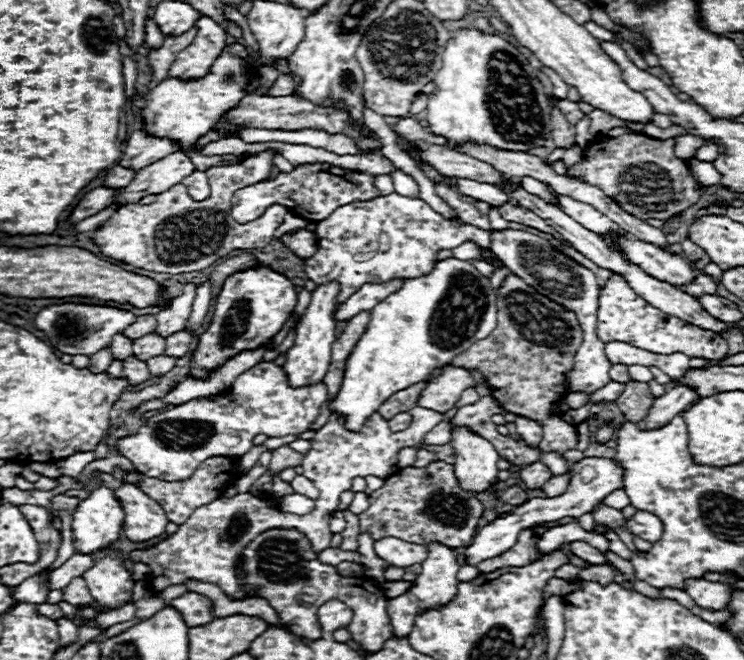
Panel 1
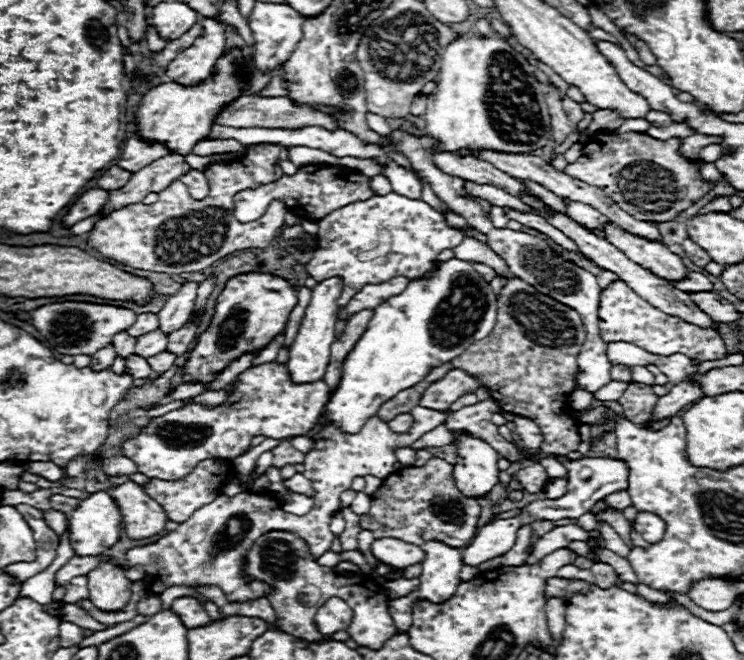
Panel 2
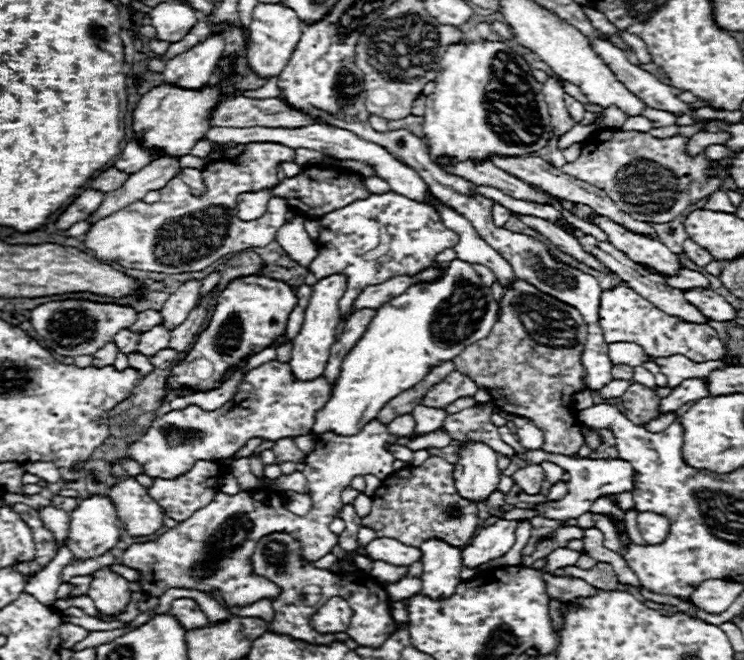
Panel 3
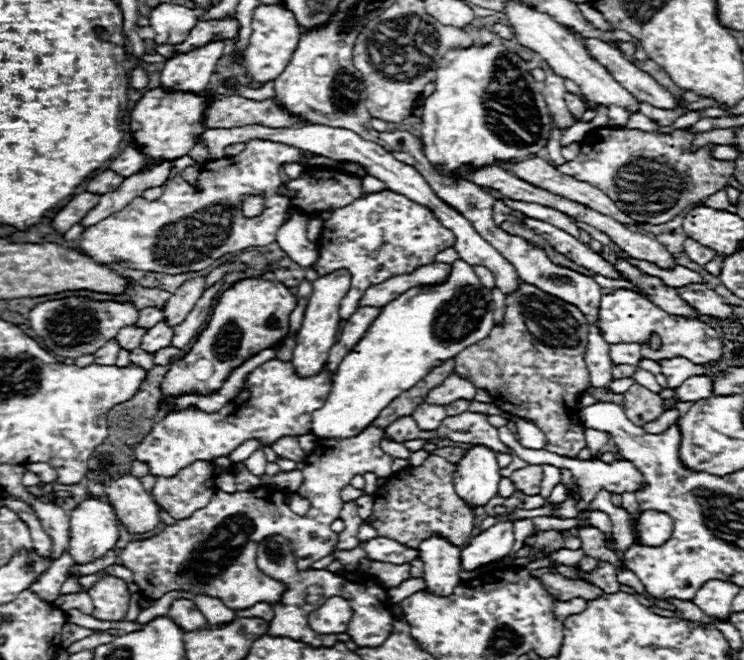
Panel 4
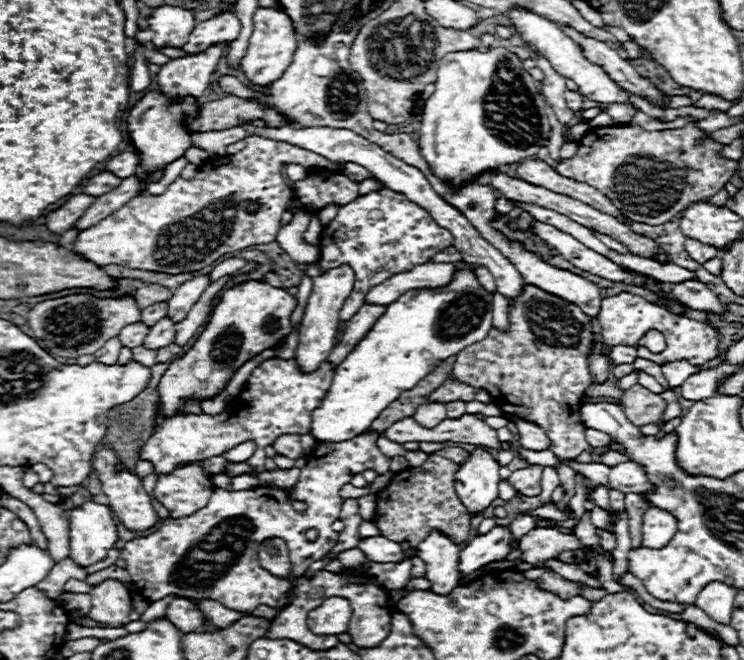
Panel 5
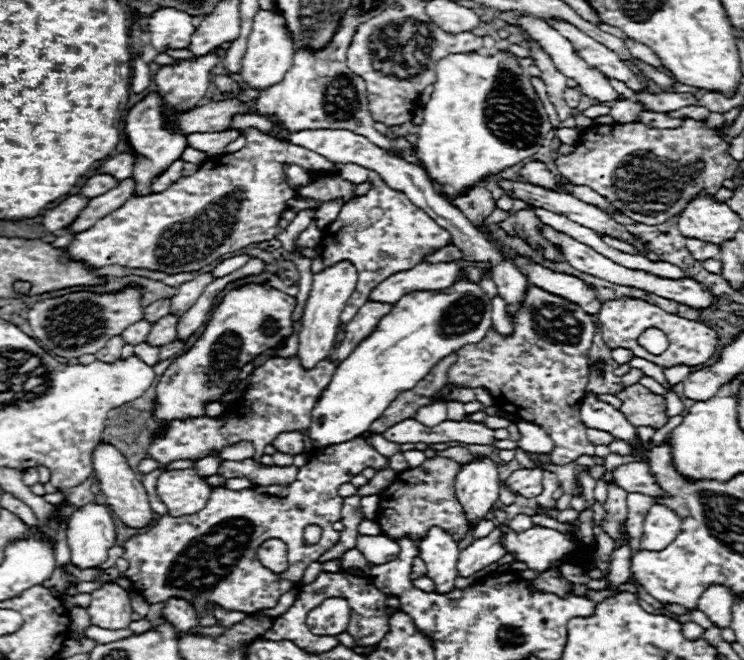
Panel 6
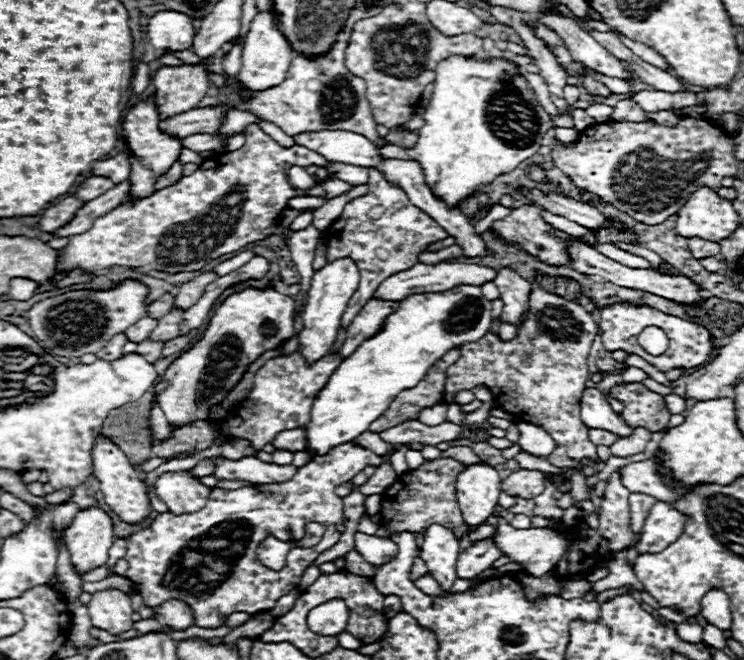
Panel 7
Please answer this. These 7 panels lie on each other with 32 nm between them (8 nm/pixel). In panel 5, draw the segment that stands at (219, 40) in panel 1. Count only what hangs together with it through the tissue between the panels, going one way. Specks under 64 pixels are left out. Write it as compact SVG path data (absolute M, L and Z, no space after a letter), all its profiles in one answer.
M222 44L208 48L202 54L190 54L186 58L174 58L164 64L156 76L160 92L170 100L194 96L200 98L210 84L210 76L222 58Z

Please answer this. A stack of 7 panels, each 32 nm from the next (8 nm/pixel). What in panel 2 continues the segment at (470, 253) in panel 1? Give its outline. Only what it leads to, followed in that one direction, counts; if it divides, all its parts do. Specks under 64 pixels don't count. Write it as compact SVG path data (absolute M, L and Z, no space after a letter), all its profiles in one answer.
M464 236L462 244L454 248L454 256L458 256L458 260L466 260L466 262L482 262L482 264L494 268L494 272L504 278L512 276L508 270L508 264L488 244L482 244L480 240L476 240L472 236Z

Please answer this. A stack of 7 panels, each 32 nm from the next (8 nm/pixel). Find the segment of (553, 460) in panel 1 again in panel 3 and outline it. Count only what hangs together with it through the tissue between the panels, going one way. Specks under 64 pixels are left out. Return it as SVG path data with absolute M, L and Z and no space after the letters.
M544 462L542 468L544 469L544 474L546 474L546 478L544 478L544 482L542 482L540 493L547 496L552 485L556 484L556 482L562 478L564 470L562 470L560 466L556 466L556 464L550 464L550 462Z

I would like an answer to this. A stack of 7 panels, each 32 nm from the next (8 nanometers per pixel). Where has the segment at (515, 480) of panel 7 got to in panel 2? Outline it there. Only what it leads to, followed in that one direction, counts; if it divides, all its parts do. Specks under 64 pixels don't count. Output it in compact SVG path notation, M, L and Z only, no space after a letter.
M534 462L534 464L530 464L530 466L526 466L526 468L522 468L522 470L518 470L516 474L514 474L514 478L520 482L520 486L526 490L526 492L540 492L542 490L542 486L544 486L544 482L548 480L548 476L546 476L546 470L538 464L538 462Z

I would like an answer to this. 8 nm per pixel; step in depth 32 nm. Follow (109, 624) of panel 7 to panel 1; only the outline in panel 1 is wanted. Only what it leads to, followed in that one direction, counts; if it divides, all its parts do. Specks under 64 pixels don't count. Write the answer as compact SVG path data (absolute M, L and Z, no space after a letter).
M112 548L94 554L94 560L96 560L94 568L90 568L84 574L84 580L94 602L110 610L120 608L130 600L134 586L134 580L130 578L124 560L116 556Z

